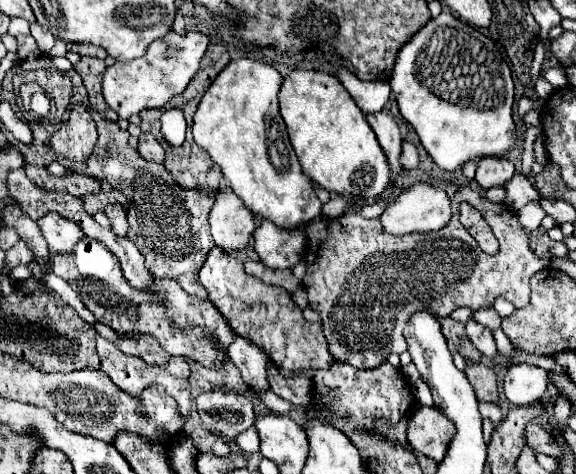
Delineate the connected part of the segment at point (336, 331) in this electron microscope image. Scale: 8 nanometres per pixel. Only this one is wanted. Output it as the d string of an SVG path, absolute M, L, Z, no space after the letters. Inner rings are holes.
M460 188L452 198L452 218L446 228L436 232L422 234L404 234L404 236L388 236L380 232L378 220L366 220L358 214L342 214L338 218L316 218L308 228L308 244L304 262L308 266L306 276L302 280L304 290L308 292L308 302L312 310L318 310L322 316L322 330L328 342L328 350L340 364L350 364L360 370L372 370L386 362L390 352L402 354L406 350L406 340L402 336L402 328L416 310L432 310L436 316L446 318L456 308L484 308L492 306L496 296L510 300L516 308L528 306L530 300L530 276L542 268L550 266L548 258L540 258L530 248L528 236L522 232L516 214L504 204L494 204L486 196L470 188ZM460 202L468 202L476 206L488 224L494 224L494 234L500 240L500 252L488 256L480 250L478 242L468 236L468 230L458 222L458 206Z

